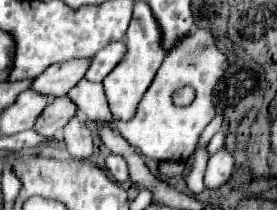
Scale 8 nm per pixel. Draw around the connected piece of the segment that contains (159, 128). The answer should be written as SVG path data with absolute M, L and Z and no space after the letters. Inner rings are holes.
M195 30L193 36L181 38L175 50L165 56L153 84L143 94L145 98L139 102L135 116L127 122L115 120L111 126L121 132L127 142L143 156L149 156L159 162L183 162L195 150L203 128L215 118L215 102L211 94L227 66L227 58L215 48L211 32ZM181 86L191 86L195 90L195 100L189 106L173 104L173 94Z

